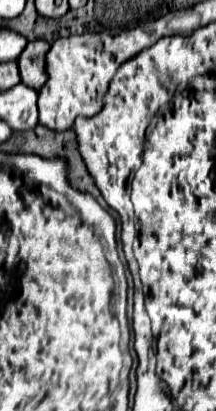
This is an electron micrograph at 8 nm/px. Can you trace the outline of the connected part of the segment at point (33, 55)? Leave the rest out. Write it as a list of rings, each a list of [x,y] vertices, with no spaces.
[[[35,40],[29,42],[27,48],[23,50],[23,54],[19,56],[17,64],[19,64],[19,76],[21,76],[21,84],[33,88],[33,90],[41,90],[43,84],[47,82],[47,72],[45,72],[45,54],[49,52],[49,44],[43,40]]]

